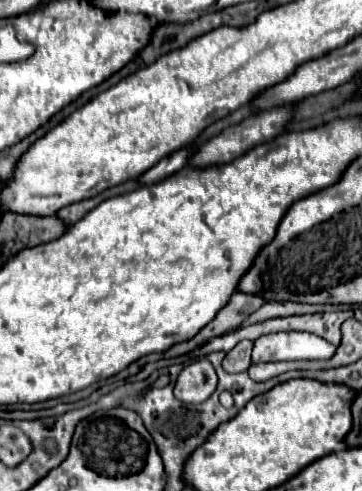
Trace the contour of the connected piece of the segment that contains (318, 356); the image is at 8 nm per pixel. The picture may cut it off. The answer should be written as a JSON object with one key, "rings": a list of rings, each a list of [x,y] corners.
{"rings":[[[279,332],[279,334],[265,334],[253,342],[251,362],[279,362],[279,360],[327,360],[335,354],[335,346],[327,344],[321,336],[309,332]]]}

